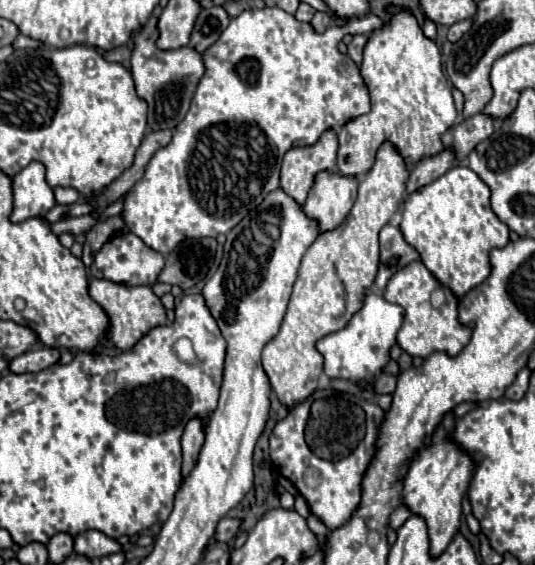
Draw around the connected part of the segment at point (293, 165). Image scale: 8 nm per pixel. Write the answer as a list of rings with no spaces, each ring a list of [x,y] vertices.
[[[327,130],[317,144],[307,148],[293,148],[285,154],[281,166],[281,188],[289,194],[299,206],[303,206],[313,178],[319,172],[333,172],[337,156],[337,134]]]

